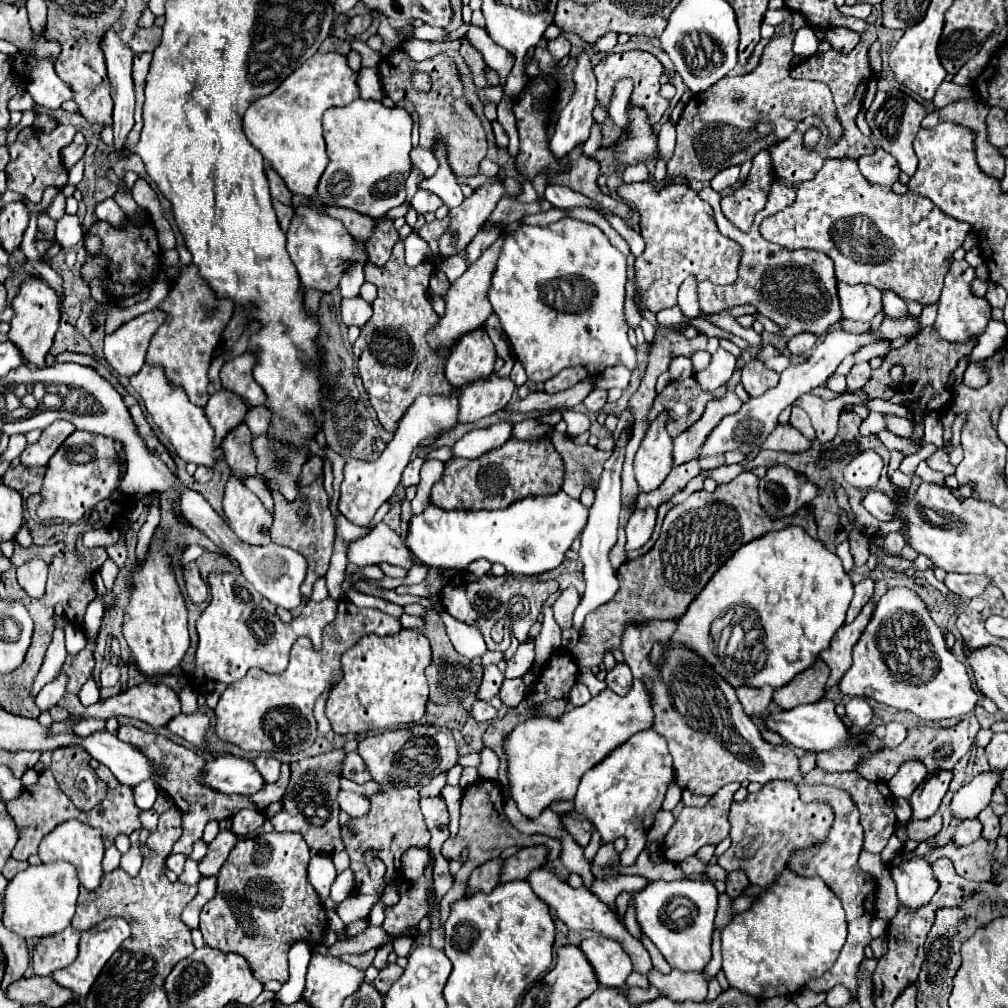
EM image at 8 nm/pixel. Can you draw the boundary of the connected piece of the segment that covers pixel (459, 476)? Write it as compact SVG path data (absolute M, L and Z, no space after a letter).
M508 439L502 447L476 459L452 457L442 479L432 487L432 503L440 509L504 509L530 495L552 495L562 489L564 461L550 439L516 441Z

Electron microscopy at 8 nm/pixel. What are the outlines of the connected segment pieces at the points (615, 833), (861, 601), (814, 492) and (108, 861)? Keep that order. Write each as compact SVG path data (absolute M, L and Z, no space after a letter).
M652 729L640 731L594 765L594 769L584 773L574 799L576 811L594 823L604 843L624 837L628 847L620 859L622 865L632 865L646 847L648 831L652 829L656 813L662 809L662 801L672 781L674 767L666 739Z
M870 577L862 579L862 581L854 587L854 591L856 591L856 593L854 593L854 599L852 599L852 603L850 603L846 623L850 623L850 621L860 613L860 609L868 603L868 599L872 597L872 593L874 593L874 579L870 579Z
M774 465L760 481L760 503L768 515L784 517L818 497L818 489L820 487L806 481L802 473L786 469L786 465Z
M112 845L106 849L106 857L104 857L104 869L106 873L112 873L114 869L120 867L120 859L122 859L122 853Z

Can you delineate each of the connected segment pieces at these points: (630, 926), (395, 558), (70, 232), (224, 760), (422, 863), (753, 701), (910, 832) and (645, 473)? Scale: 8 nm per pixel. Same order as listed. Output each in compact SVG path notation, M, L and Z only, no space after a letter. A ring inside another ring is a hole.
M634 901L628 903L628 909L626 909L626 915L624 915L624 925L628 929L630 935L634 935L636 939L640 939L640 929L638 929L638 921L634 917Z
M386 523L372 525L366 537L354 541L348 549L348 561L354 565L374 565L386 561L390 565L400 565L406 571L416 565L402 537L394 533Z
M64 215L60 221L56 221L56 241L64 249L72 249L76 243L82 241L82 237L84 233L78 215Z
M218 755L216 759L208 761L204 767L202 783L226 795L254 795L264 787L262 775L254 767L254 763L236 755Z
M410 847L402 855L402 873L406 879L418 879L430 863L430 849L428 847Z
M738 687L736 689L736 695L748 717L752 717L752 715L762 717L764 711L768 711L768 705L772 703L772 693L774 693L772 687L760 687L760 689Z
M936 813L932 815L930 819L924 820L909 820L905 823L905 829L909 840L918 841L928 841L932 839L942 827L942 815Z
M662 411L646 431L646 437L640 443L640 449L634 457L634 473L642 491L658 489L674 467L674 443L666 431L668 413Z

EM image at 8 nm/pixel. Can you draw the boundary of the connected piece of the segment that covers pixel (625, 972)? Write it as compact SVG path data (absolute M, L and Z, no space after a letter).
M596 935L584 939L580 949L596 971L596 977L606 987L624 987L626 977L632 973L630 955L622 953L622 945L618 941L610 941L608 937Z

